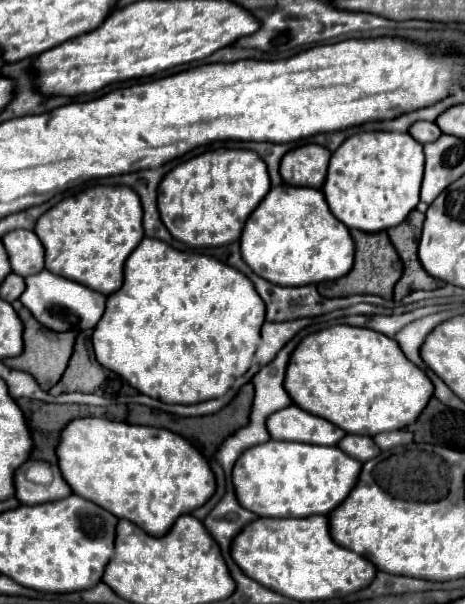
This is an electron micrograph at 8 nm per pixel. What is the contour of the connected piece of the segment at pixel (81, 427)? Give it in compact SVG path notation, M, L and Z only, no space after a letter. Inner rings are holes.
M81 417L63 427L55 453L63 479L69 483L73 493L91 499L115 517L129 519L149 535L165 535L179 515L205 505L215 493L215 475L207 459L187 439L167 429L127 425L101 417Z

